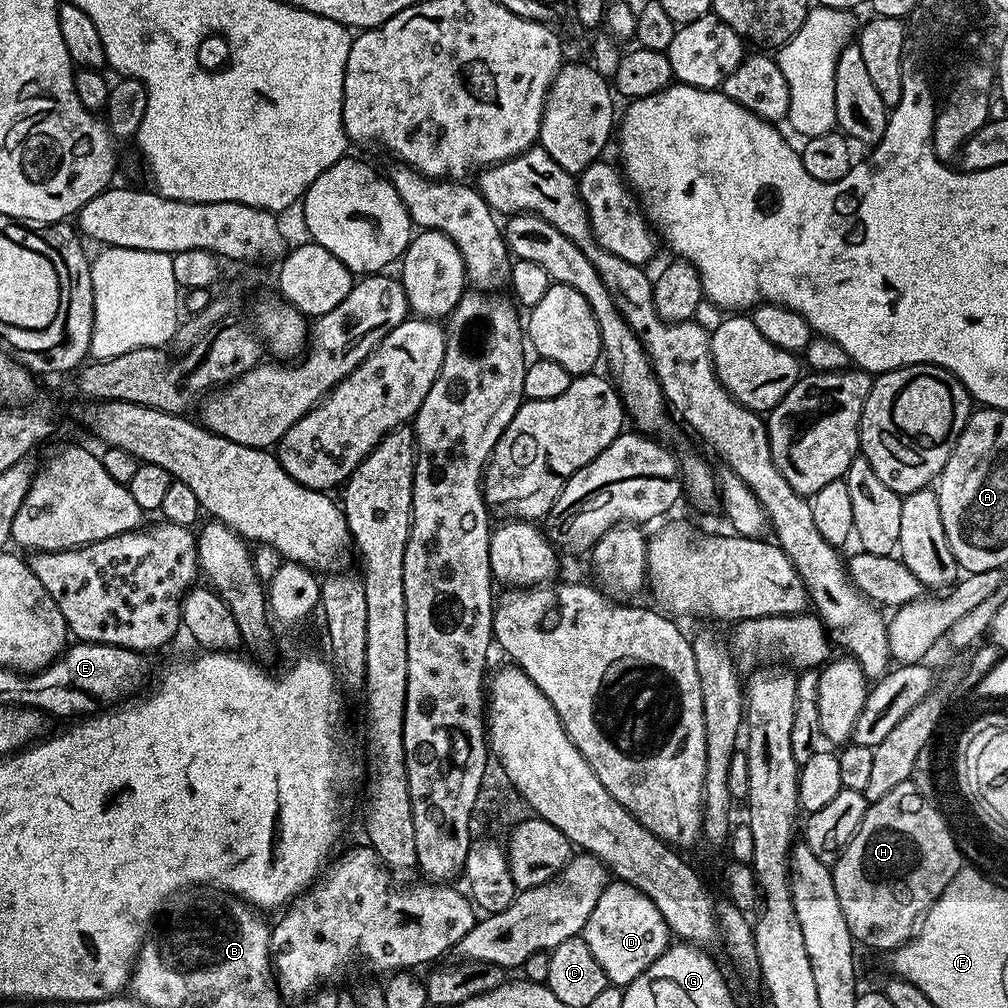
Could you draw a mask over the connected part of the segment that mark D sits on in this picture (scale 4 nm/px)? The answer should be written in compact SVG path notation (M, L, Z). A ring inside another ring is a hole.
M623 882L605 884L594 910L590 910L590 918L586 918L582 935L612 986L634 982L670 947L670 933L658 906L633 884Z

